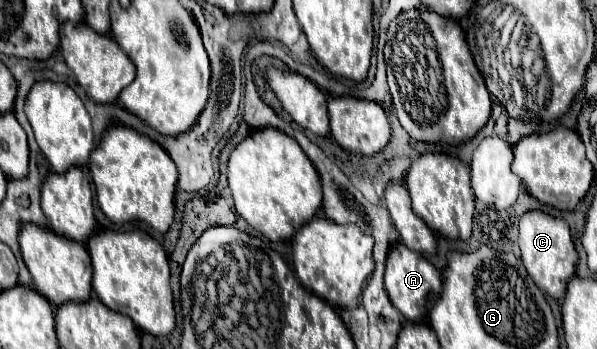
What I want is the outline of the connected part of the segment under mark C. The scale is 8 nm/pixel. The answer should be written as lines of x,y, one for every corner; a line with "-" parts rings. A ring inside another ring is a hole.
531,210
519,220
519,248
521,260
533,282
551,298
561,300
569,278
575,276
579,254
575,250
569,224
563,218
553,218
541,210

